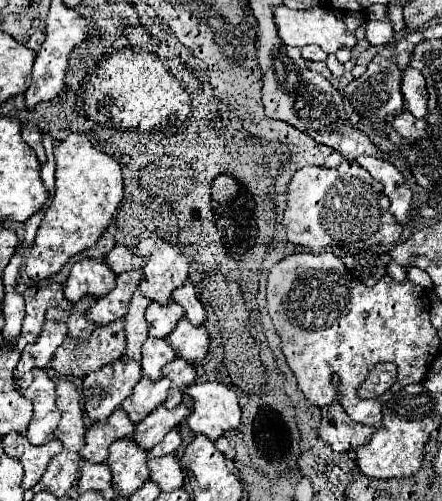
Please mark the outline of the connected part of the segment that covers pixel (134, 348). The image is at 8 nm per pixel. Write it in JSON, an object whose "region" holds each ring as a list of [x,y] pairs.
{"region":[[[140,290],[134,292],[128,314],[126,314],[126,356],[122,360],[140,360],[140,348],[144,344],[144,340],[148,338],[148,322],[144,318],[144,312],[148,308],[150,300],[144,298],[144,294],[140,294]]]}

